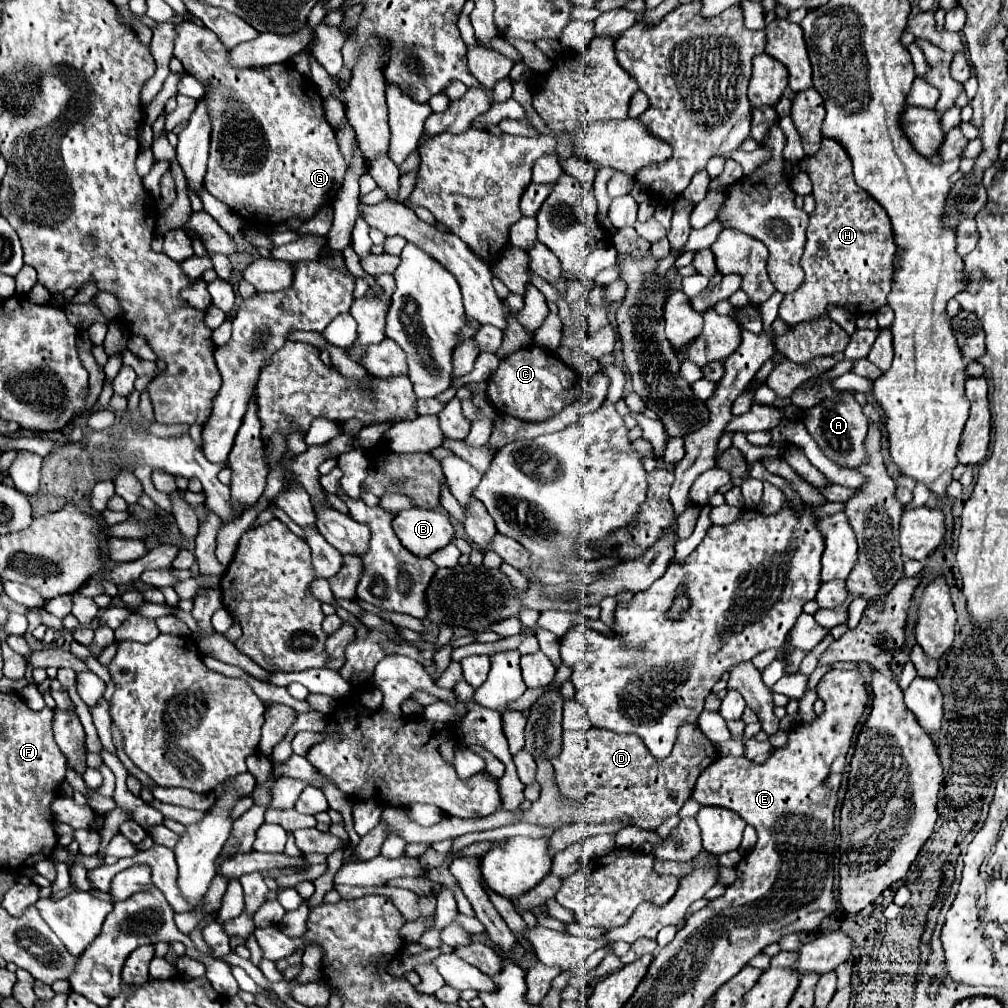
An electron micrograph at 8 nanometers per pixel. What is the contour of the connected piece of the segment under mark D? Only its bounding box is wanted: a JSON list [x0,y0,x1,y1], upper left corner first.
[551,723,719,831]

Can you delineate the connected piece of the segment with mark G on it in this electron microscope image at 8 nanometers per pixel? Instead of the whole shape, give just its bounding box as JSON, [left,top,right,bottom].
[173,21,347,223]

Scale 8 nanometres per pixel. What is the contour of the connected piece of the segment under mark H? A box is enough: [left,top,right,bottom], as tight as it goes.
[779,137,895,325]

